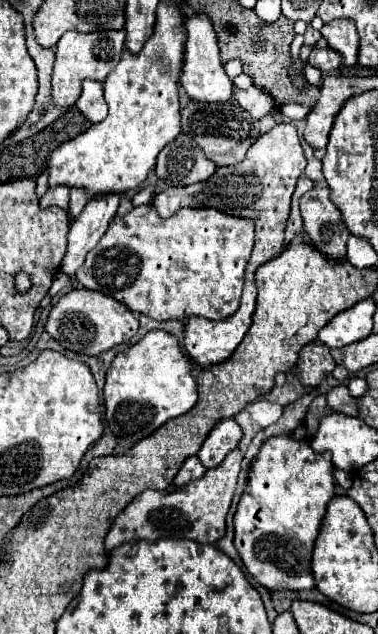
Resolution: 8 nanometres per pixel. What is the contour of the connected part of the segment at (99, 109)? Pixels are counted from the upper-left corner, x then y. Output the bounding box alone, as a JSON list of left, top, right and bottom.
[76,81,108,123]

